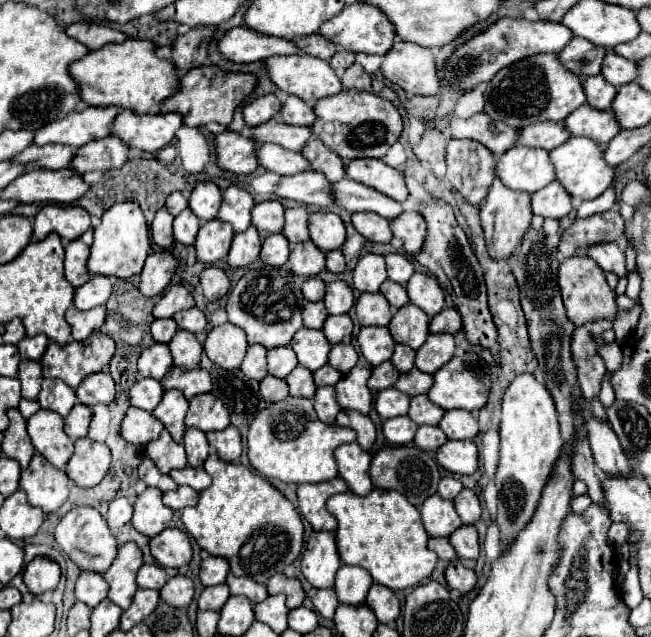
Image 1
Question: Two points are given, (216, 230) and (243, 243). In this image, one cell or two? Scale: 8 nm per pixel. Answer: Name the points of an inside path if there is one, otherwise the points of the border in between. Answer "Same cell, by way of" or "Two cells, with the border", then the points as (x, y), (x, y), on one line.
Two cells, with the border (225, 259), (225, 257), (227, 257), (228, 255), (228, 252), (230, 251), (232, 240), (235, 233)

